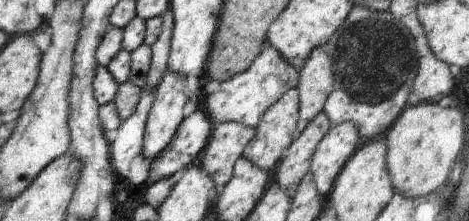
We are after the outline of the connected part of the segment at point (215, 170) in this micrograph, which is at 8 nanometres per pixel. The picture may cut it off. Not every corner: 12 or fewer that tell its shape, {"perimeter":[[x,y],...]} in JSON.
{"perimeter":[[216,123],[199,165],[226,186],[255,128]]}

